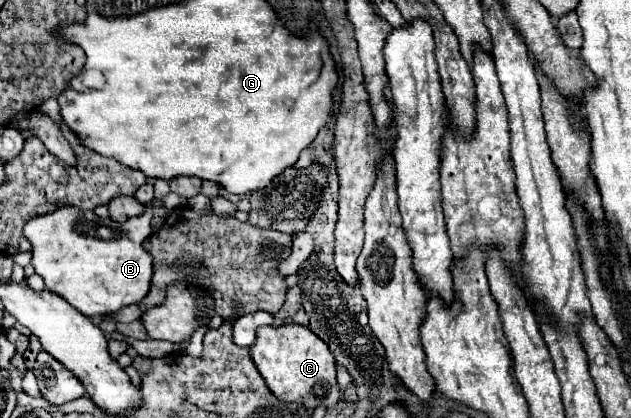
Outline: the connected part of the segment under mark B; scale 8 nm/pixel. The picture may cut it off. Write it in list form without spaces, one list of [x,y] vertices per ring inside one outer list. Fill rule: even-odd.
[[[62,206],[50,214],[42,214],[38,218],[32,218],[24,226],[24,236],[32,244],[32,264],[36,268],[36,274],[44,278],[44,284],[48,290],[62,294],[76,310],[80,310],[84,316],[108,316],[124,306],[138,304],[146,298],[150,292],[150,280],[152,280],[152,256],[142,248],[142,242],[146,236],[150,236],[150,220],[154,214],[146,210],[140,216],[134,216],[126,222],[114,222],[110,218],[102,220],[90,210],[78,210],[72,206]],[[108,230],[108,238],[100,238],[100,232]]]

